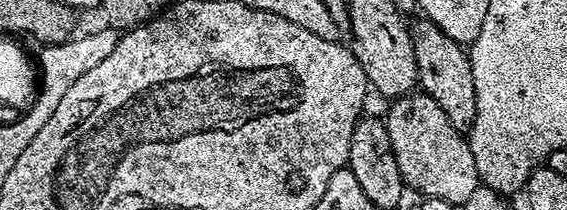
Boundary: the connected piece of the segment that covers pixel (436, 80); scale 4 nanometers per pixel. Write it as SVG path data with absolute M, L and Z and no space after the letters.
M424 17L418 20L417 24L412 24L411 36L420 90L431 96L443 113L447 113L447 121L451 121L457 131L468 133L475 121L475 77L471 77L468 50L447 37L447 33L431 20Z

